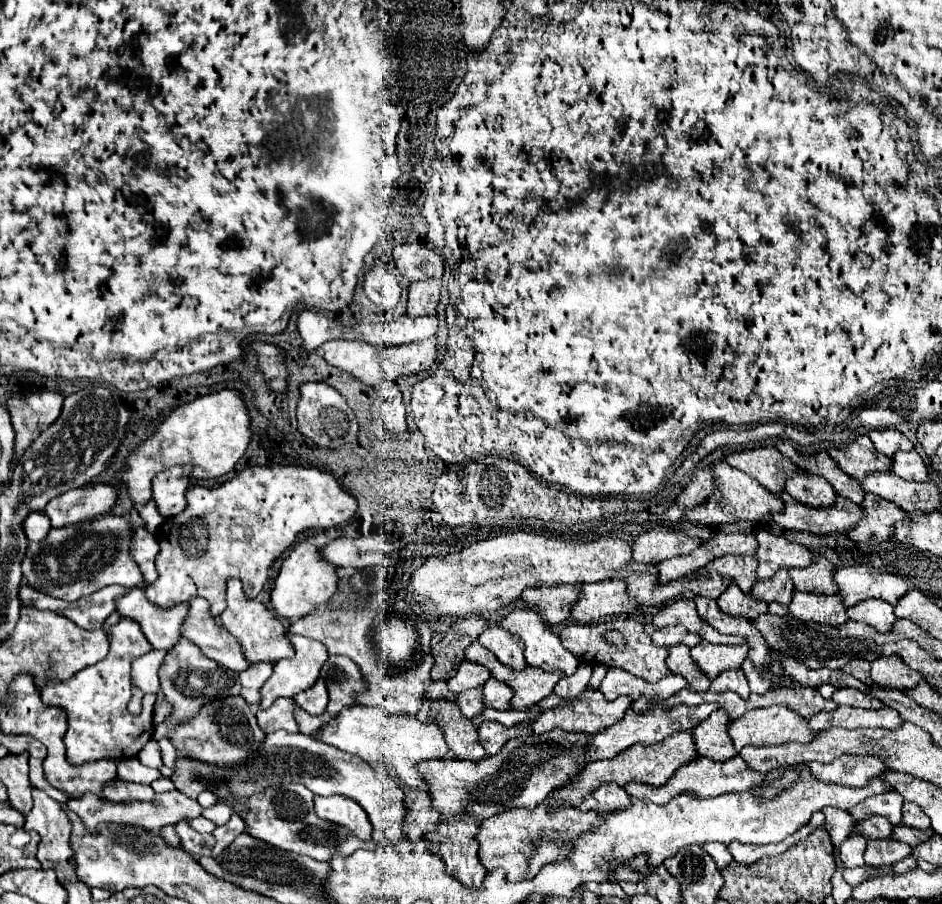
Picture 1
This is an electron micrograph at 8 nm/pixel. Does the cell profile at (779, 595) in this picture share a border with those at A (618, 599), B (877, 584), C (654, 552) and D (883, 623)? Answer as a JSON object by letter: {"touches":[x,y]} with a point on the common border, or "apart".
{"A":"apart","B":"apart","C":"apart","D":"apart"}

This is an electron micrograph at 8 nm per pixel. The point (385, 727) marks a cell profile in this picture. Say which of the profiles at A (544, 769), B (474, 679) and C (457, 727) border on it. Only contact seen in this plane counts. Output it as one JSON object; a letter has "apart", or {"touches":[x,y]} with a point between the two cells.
{"A":{"touches":[422,774]},"B":"apart","C":{"touches":[440,727]}}

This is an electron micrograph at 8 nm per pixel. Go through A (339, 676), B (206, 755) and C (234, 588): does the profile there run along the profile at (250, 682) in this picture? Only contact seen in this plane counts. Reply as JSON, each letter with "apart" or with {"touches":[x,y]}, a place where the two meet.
{"A":"apart","B":{"touches":[246,701]},"C":{"touches":[264,661]}}

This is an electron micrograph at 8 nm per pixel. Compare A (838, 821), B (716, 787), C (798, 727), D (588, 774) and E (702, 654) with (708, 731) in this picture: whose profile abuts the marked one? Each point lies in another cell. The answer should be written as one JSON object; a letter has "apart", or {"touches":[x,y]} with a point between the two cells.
{"A":"apart","B":{"touches":[718,760]},"C":{"touches":[731,737]},"D":{"touches":[695,743]},"E":"apart"}

